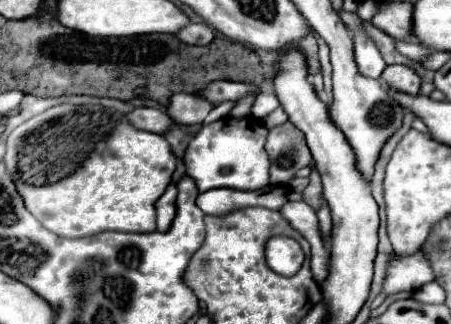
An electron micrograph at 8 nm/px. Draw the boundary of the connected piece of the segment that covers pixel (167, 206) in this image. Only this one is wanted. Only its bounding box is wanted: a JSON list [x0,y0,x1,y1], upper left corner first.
[156,185,176,231]

